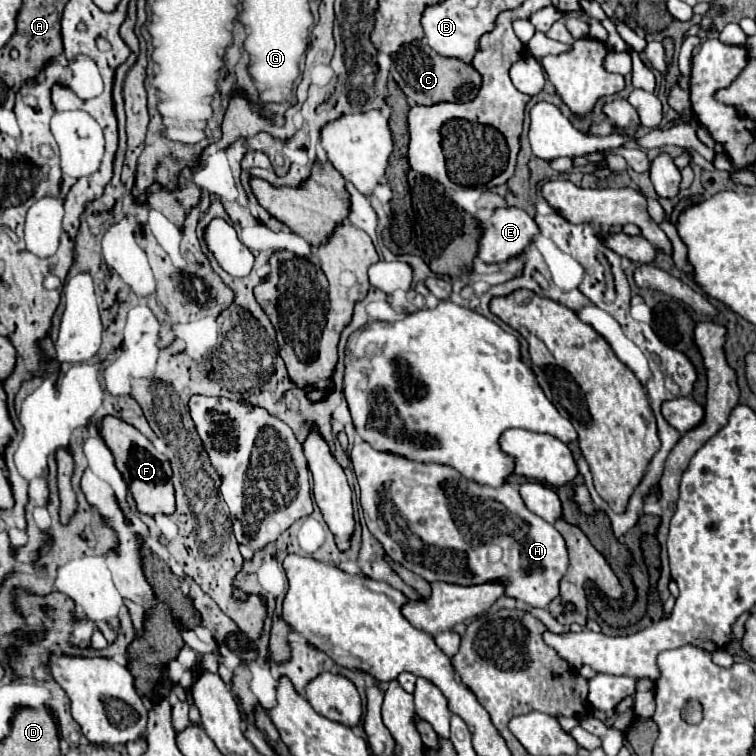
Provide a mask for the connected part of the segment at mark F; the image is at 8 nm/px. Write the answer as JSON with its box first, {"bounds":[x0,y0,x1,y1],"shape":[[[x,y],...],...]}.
{"bounds":[102,417,176,515],"shape":[[[104,417],[102,437],[114,455],[116,467],[122,473],[124,481],[128,483],[132,497],[136,499],[138,511],[146,513],[146,515],[174,513],[176,501],[174,501],[174,485],[172,485],[172,467],[170,467],[168,457],[164,453],[156,451],[152,441],[148,437],[144,437],[136,427],[128,425],[116,417]]]}

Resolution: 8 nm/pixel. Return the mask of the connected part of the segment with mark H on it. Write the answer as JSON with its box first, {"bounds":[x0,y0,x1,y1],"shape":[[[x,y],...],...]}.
{"bounds":[350,441,568,607],"shape":[[[366,441],[354,445],[350,459],[362,491],[360,505],[364,509],[366,525],[384,545],[390,559],[430,583],[444,581],[454,585],[482,585],[486,581],[500,581],[504,585],[504,595],[524,601],[528,607],[548,607],[548,603],[558,597],[560,579],[568,569],[564,537],[542,517],[534,515],[512,485],[494,489],[470,483],[452,467],[414,463],[398,455],[380,453]]]}

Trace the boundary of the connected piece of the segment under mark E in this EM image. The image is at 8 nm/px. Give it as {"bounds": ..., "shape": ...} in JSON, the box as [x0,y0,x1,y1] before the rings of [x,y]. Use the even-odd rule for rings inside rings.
{"bounds":[478,207,538,263],"shape":[[[516,207],[496,209],[482,227],[484,235],[480,237],[478,257],[484,263],[506,263],[524,253],[538,237],[538,225],[534,219]]]}

